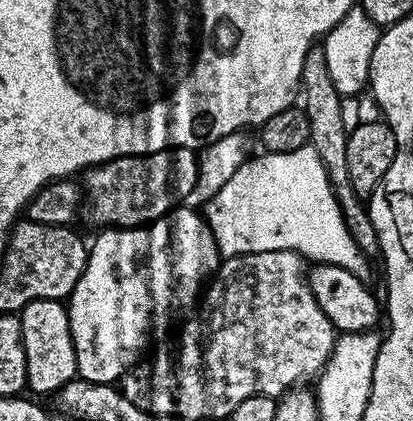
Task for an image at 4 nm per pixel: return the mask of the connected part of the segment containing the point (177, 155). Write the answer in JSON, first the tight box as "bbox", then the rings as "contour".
{"bbox":[82,147,197,229],"contour":[[[167,147],[149,155],[127,155],[89,167],[82,175],[83,218],[88,218],[96,229],[152,223],[167,215],[194,189],[197,162],[197,152],[191,147]]]}

